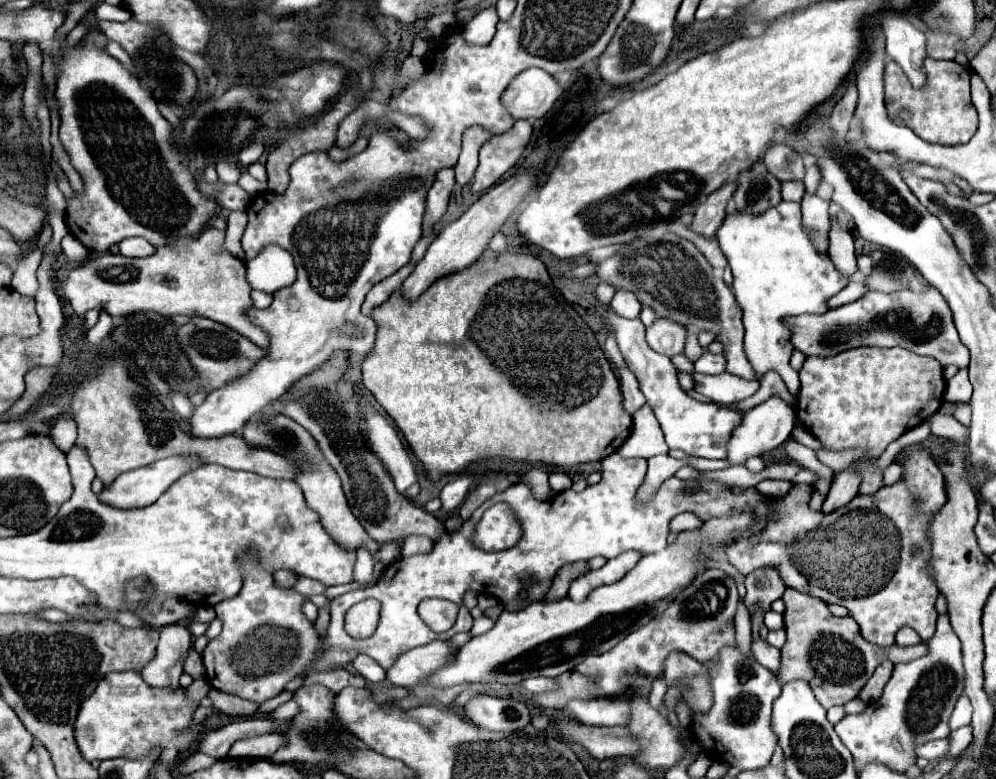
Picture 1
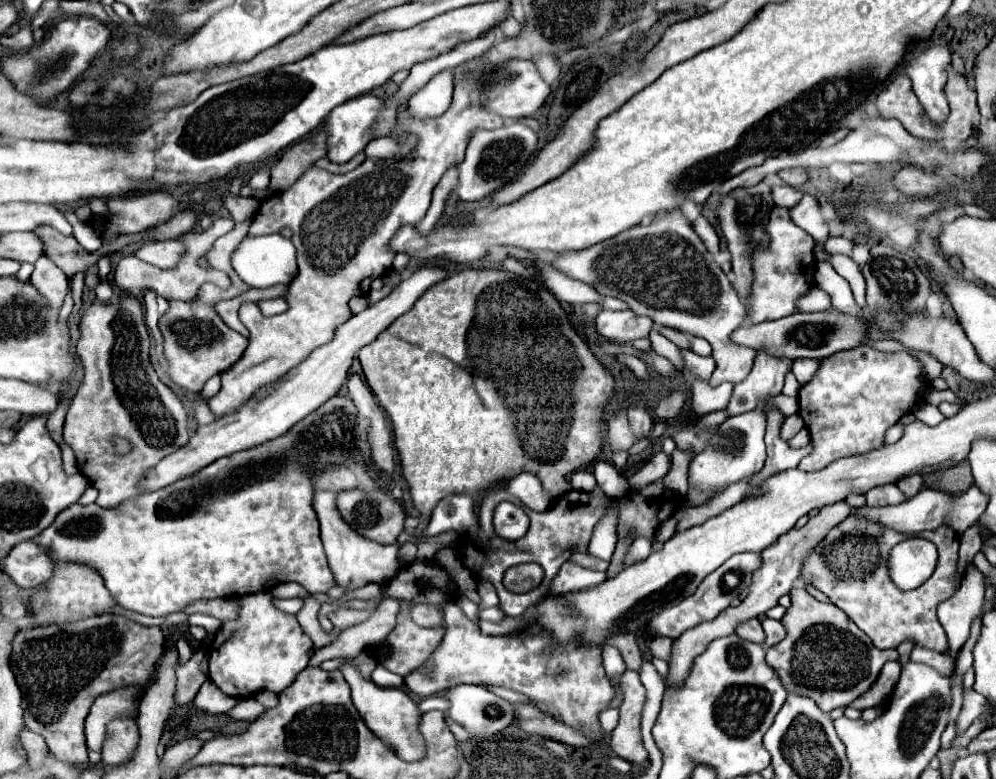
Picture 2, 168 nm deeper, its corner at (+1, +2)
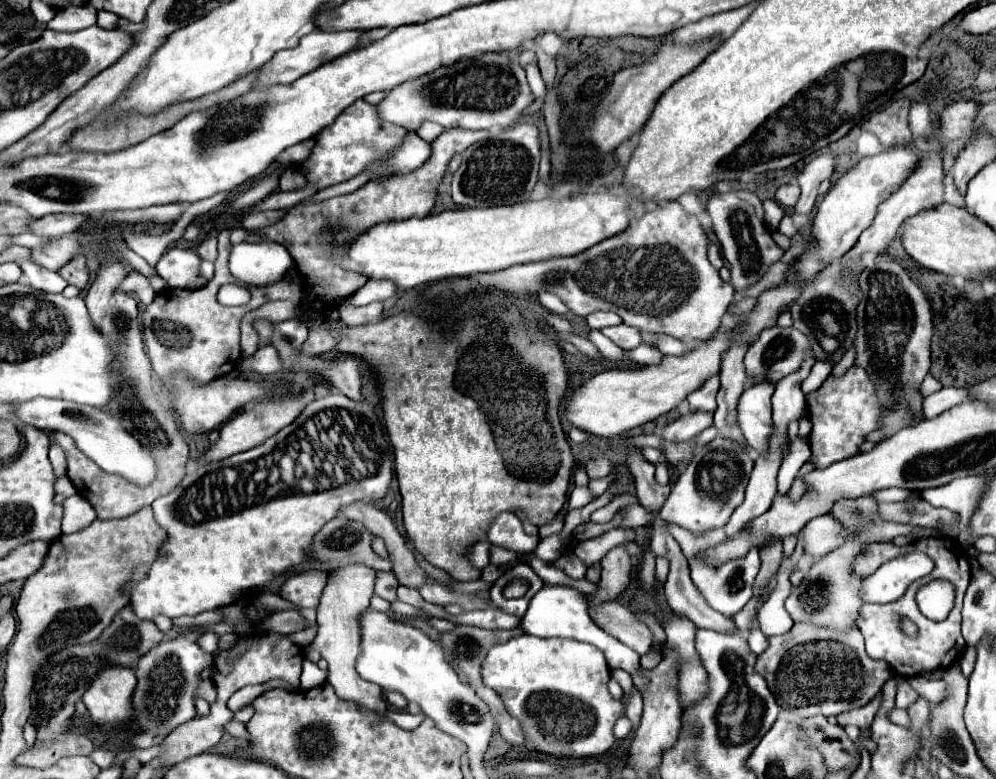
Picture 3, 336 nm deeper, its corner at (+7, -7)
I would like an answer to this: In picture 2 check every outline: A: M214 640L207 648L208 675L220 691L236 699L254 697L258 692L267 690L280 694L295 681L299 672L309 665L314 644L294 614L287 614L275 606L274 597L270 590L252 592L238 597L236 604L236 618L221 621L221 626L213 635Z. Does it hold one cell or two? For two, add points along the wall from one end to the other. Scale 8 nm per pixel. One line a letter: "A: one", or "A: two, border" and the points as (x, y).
A: one

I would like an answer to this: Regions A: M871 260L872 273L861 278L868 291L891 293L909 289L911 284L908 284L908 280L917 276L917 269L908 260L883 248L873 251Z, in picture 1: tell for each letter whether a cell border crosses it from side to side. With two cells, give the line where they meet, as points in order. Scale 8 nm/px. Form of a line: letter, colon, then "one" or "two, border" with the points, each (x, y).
A: one

